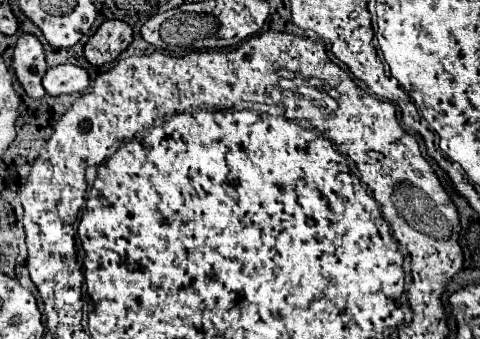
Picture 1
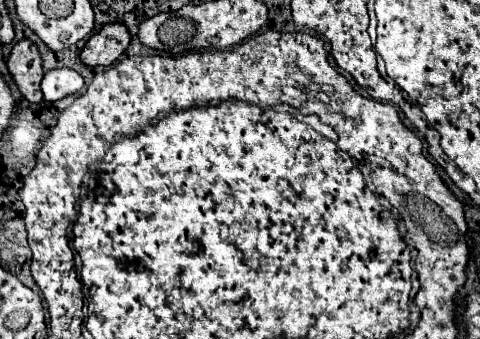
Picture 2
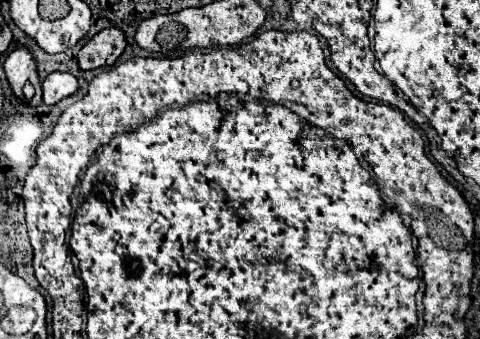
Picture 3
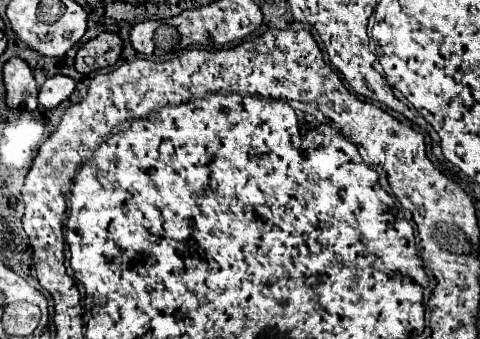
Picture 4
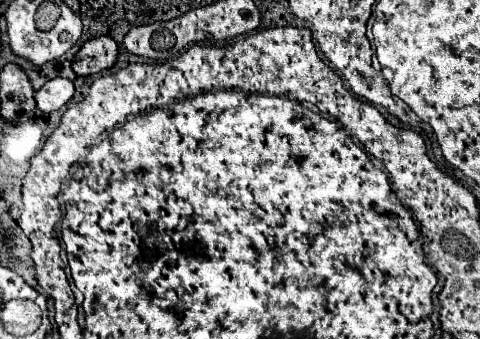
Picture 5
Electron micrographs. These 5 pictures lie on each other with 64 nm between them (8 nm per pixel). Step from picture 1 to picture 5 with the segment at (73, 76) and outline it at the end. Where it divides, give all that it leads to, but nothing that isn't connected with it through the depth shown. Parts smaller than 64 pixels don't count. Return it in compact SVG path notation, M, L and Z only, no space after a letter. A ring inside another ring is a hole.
M52 78L36 92L36 104L42 112L54 112L62 108L74 94L74 84L68 78Z

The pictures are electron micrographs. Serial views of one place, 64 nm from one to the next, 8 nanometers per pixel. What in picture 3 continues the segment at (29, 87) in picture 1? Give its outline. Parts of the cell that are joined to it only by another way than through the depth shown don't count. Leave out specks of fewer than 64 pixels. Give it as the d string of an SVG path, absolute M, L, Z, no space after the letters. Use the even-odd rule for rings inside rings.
M18 46L14 52L10 52L10 56L4 62L4 70L6 76L12 84L14 94L24 100L24 86L32 84L36 94L34 98L28 102L30 106L38 106L42 102L42 90L40 90L40 76L38 76L38 68L36 68L36 60L34 54L30 52L28 46Z

